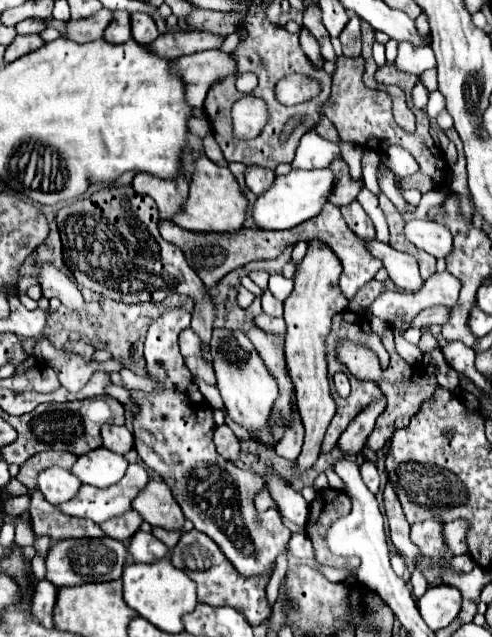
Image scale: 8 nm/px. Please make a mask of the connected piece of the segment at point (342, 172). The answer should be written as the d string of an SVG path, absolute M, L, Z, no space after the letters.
M341 158L335 160L329 168L335 172L335 188L333 188L333 194L331 194L329 202L335 204L335 206L351 204L357 198L357 194L361 192L363 180L353 180L349 176L349 166Z

